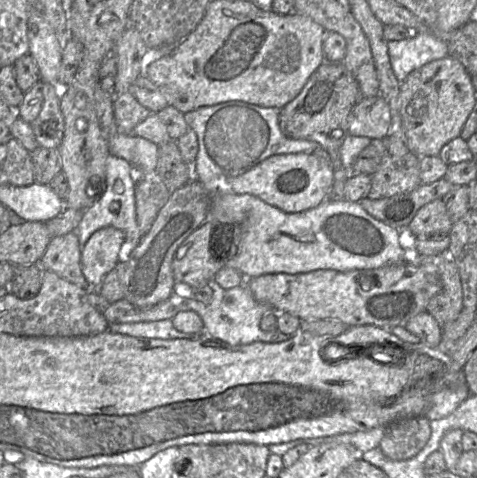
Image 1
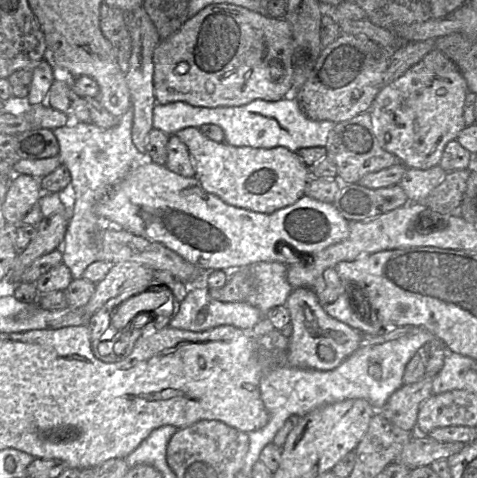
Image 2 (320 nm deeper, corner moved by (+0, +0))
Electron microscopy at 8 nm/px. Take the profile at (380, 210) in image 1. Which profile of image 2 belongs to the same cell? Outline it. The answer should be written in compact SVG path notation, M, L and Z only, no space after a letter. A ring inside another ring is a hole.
M357 183L342 184L332 204L349 222L367 221L409 203L398 184L370 189Z

